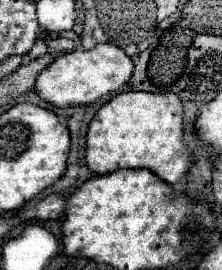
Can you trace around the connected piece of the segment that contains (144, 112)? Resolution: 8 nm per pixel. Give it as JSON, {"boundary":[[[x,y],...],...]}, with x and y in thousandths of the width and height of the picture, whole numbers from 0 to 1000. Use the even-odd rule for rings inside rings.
{"boundary":[[[536,344],[428,419],[392,485],[383,596],[437,648],[527,626],[671,626],[779,685],[842,648],[851,552],[824,530],[824,396],[779,344]]]}

